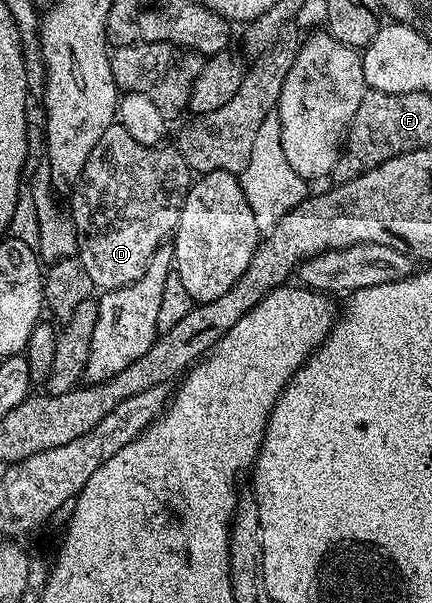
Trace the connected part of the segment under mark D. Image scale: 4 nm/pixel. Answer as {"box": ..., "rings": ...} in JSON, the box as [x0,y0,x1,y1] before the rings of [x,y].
{"box":[71,122,191,292],"rings":[[[120,122],[103,130],[103,138],[95,142],[95,150],[91,150],[87,166],[83,166],[83,174],[71,193],[71,219],[78,238],[77,256],[94,289],[110,292],[143,278],[155,250],[176,233],[179,214],[189,193],[191,169],[178,148],[165,147],[135,142]]]}

